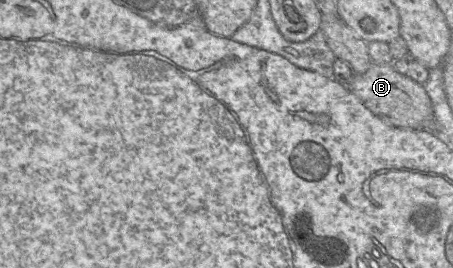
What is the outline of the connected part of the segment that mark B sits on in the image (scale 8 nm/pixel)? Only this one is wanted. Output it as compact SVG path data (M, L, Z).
M372 63L363 74L355 74L347 87L374 115L398 128L434 132L434 110L424 86L397 70L392 64Z

